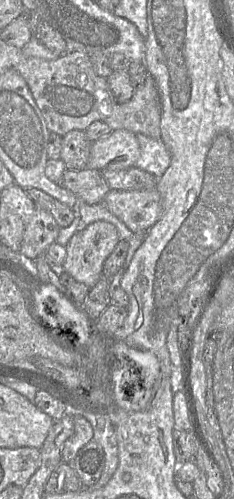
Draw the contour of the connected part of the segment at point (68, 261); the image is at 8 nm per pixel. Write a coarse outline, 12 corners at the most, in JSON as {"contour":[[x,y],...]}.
{"contour":[[95,221],[66,244],[63,271],[89,289],[119,241]]}

